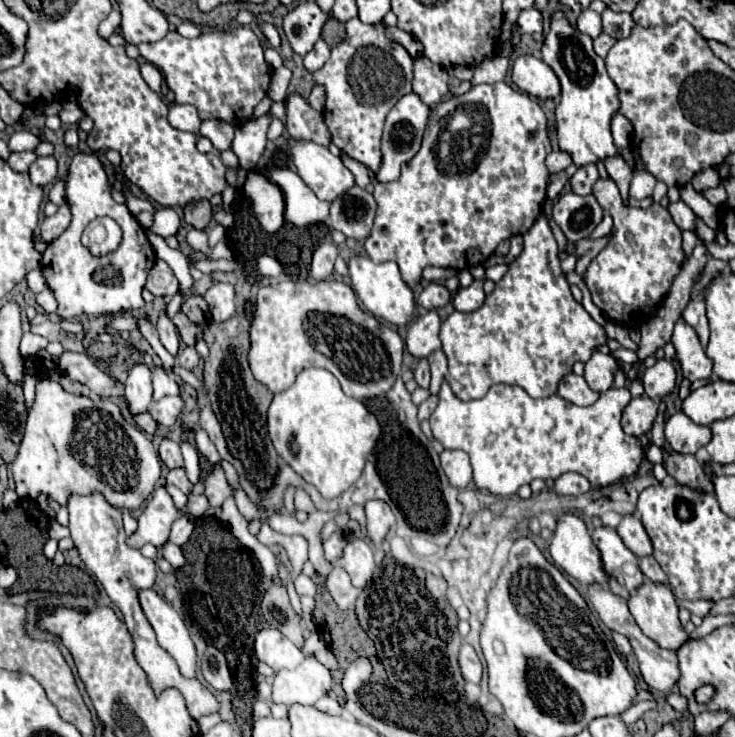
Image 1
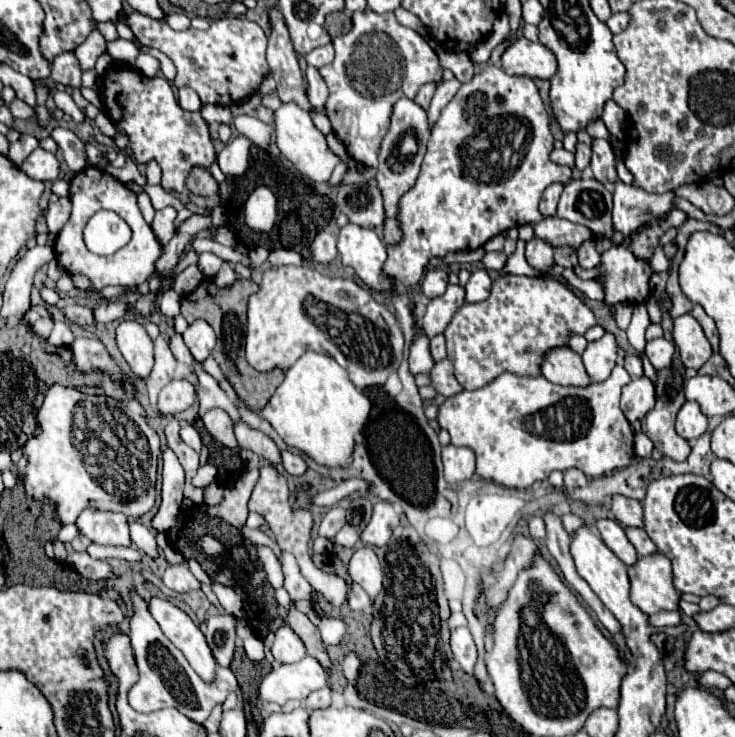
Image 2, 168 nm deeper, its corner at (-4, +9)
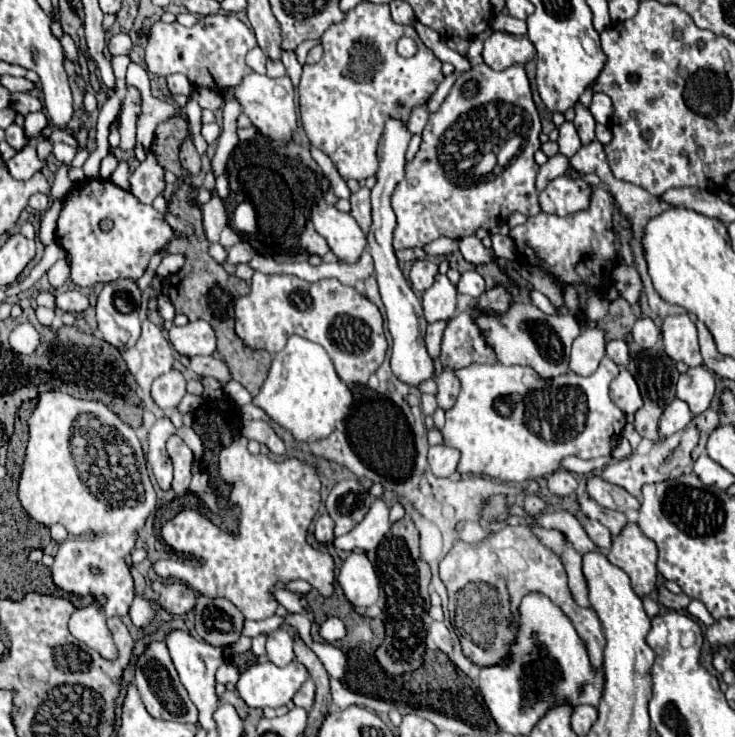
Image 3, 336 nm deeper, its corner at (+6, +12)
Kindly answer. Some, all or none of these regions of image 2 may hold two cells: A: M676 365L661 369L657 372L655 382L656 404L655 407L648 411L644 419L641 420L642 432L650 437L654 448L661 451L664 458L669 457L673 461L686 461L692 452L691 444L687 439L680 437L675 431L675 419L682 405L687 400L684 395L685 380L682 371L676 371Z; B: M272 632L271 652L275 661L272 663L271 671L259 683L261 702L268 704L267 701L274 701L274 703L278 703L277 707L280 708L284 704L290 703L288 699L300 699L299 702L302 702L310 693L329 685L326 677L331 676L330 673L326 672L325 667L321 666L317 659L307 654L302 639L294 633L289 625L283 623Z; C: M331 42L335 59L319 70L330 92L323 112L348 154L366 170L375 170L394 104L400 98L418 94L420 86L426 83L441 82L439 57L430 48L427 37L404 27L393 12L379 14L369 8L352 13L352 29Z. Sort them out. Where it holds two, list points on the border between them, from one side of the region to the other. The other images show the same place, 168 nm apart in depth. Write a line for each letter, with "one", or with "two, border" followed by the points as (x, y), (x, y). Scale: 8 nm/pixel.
A: one
B: two, border (306, 654), (295, 662), (274, 663)
C: one

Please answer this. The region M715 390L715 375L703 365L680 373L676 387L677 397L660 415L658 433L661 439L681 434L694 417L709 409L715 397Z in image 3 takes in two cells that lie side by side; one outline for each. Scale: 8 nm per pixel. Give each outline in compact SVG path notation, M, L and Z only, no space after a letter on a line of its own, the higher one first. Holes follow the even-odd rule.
M700 365L680 373L676 394L679 400L688 404L692 415L696 417L711 407L715 390L715 375Z
M677 397L664 408L658 422L658 433L661 437L667 438L681 432L689 426L694 419L690 407L686 402L679 400Z

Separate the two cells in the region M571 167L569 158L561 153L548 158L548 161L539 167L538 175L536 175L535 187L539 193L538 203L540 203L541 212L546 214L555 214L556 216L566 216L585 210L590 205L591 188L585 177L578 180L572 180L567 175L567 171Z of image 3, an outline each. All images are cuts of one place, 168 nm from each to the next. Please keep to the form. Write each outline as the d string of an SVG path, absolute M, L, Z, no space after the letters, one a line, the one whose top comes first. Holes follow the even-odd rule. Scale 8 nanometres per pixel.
M561 153L548 158L548 161L539 167L538 175L536 175L535 187L539 192L542 192L550 180L558 178L558 176L567 175L567 171L571 167L569 158Z
M568 175L558 176L539 192L541 212L566 216L585 210L590 205L591 188L585 177L572 180Z

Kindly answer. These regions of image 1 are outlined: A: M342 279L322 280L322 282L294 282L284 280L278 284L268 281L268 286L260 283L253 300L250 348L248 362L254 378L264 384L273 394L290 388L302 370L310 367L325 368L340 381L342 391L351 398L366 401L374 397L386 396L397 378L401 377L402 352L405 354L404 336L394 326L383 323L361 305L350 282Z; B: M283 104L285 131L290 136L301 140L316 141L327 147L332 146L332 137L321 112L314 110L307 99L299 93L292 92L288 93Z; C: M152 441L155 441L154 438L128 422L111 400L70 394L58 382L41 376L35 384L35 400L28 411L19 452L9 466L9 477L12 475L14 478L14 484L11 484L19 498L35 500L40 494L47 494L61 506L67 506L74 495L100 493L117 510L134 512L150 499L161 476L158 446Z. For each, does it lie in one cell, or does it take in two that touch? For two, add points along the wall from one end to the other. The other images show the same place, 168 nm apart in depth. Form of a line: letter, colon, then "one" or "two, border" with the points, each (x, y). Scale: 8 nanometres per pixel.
A: one
B: one
C: one

